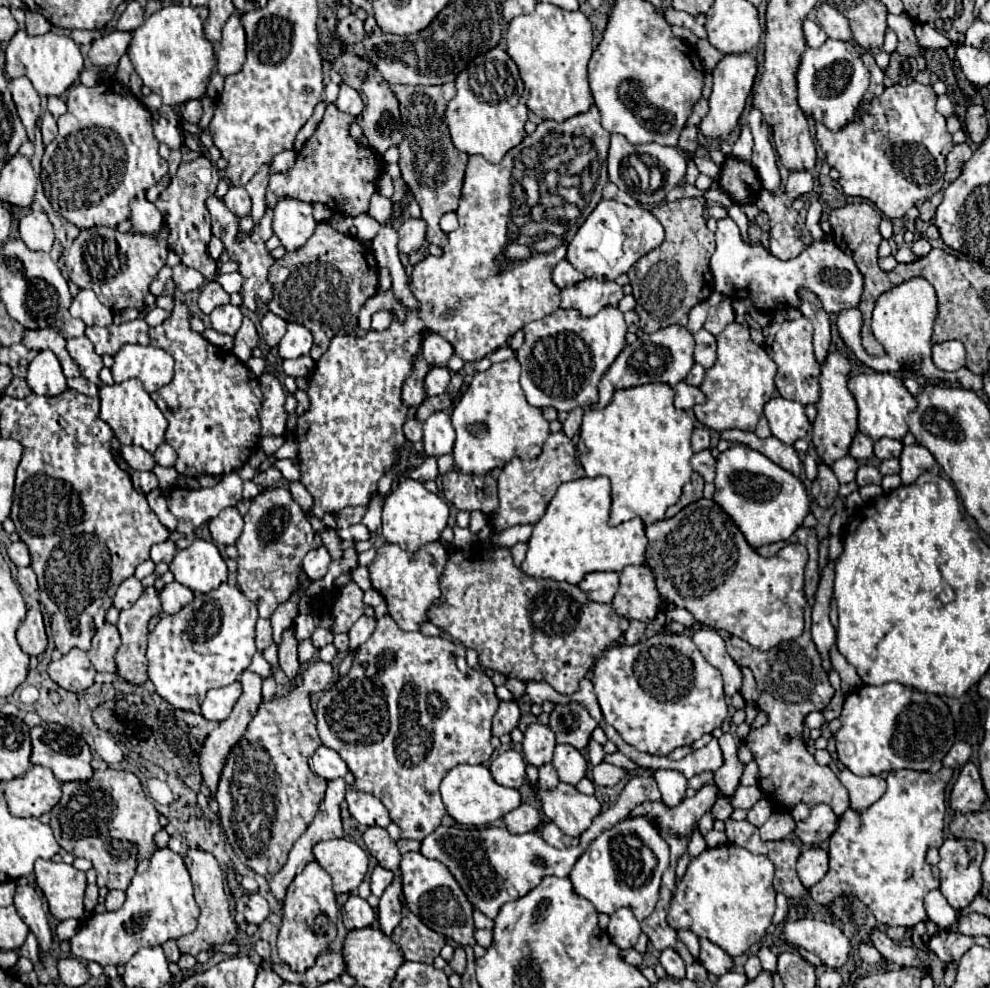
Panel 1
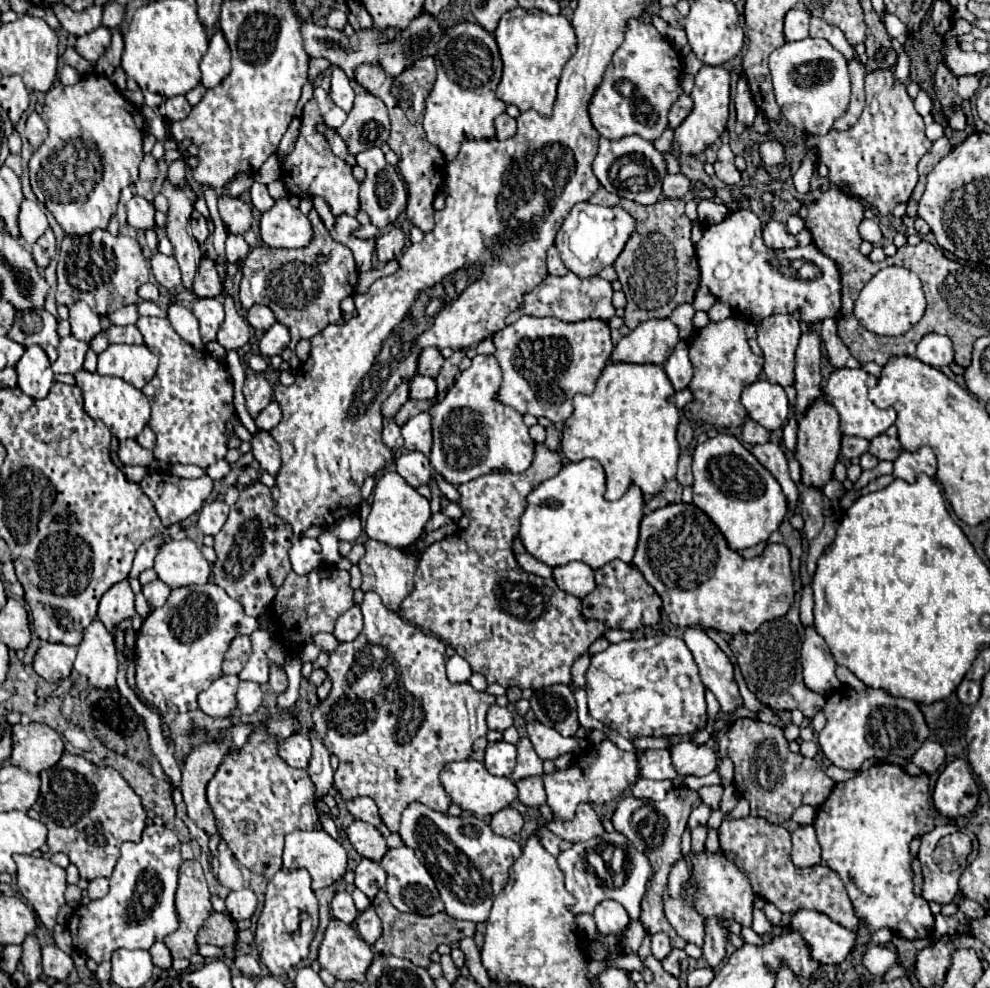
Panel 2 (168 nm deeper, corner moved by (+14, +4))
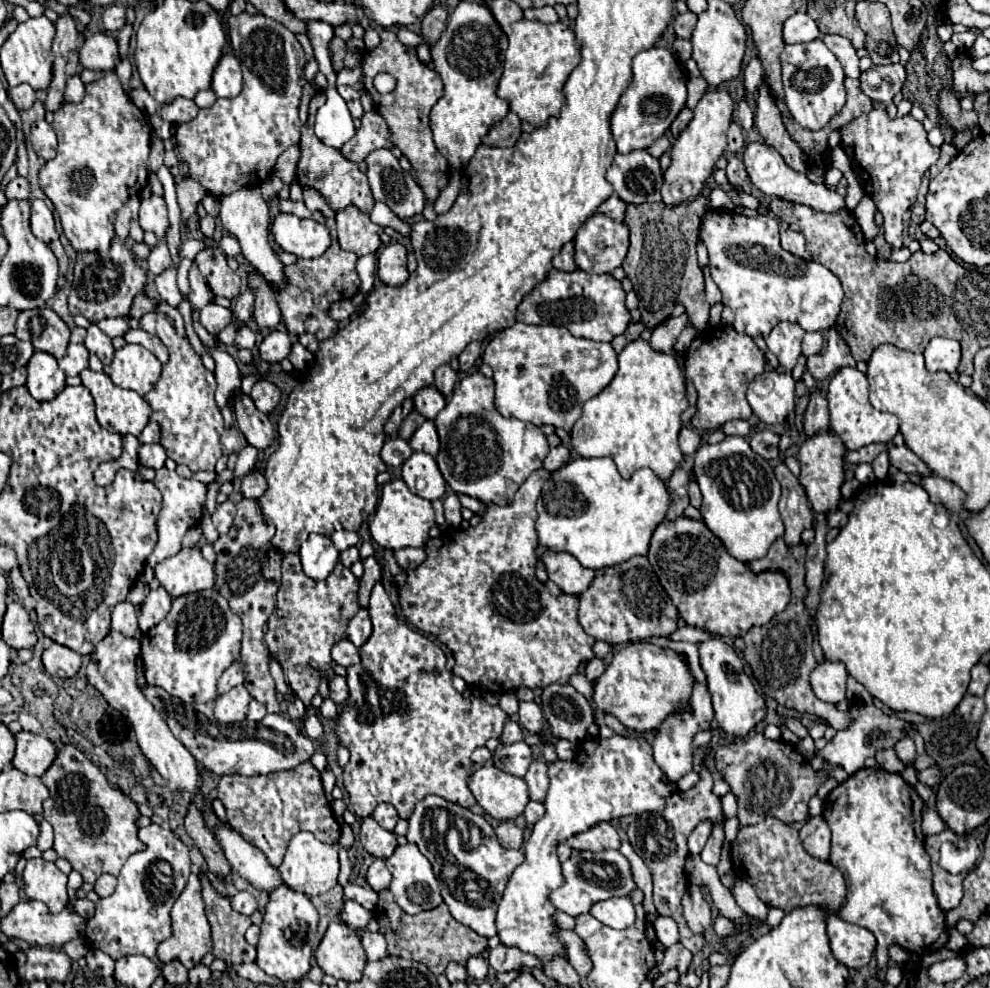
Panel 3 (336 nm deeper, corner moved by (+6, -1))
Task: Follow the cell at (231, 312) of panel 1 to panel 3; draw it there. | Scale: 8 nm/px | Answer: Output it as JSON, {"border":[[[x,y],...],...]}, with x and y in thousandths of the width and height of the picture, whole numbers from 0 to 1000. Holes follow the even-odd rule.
{"border":[[[212,307],[202,315],[202,327],[212,339],[220,339],[226,331],[232,329],[232,323],[234,323],[234,315],[218,307]]]}

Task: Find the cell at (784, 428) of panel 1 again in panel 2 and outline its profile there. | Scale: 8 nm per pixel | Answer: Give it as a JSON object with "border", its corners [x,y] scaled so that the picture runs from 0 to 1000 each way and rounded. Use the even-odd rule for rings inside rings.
{"border":[[[766,385],[749,397],[749,409],[756,421],[776,437],[788,435],[796,427],[796,403],[790,391]]]}

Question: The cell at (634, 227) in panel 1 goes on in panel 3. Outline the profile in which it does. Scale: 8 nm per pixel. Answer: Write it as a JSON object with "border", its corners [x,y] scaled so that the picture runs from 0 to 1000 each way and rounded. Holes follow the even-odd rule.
{"border":[[[598,218],[582,236],[582,266],[594,276],[616,276],[626,270],[634,254],[634,230],[612,218]]]}

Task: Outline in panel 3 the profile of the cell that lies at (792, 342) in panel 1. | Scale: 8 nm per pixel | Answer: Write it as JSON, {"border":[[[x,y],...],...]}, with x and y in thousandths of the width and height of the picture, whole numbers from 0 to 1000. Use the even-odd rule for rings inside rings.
{"border":[[[790,325],[786,327],[780,337],[776,339],[774,343],[774,349],[776,353],[786,361],[788,369],[798,378],[800,371],[804,369],[804,363],[808,361],[808,347],[810,347],[810,341],[812,341],[812,333],[806,329],[806,327],[796,327],[796,325]]]}

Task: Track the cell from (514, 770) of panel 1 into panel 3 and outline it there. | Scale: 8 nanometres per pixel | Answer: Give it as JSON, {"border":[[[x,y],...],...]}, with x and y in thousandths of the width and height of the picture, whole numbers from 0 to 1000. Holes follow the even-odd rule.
{"border":[[[523,750],[517,754],[505,754],[497,766],[503,778],[521,786],[527,786],[539,768],[537,758],[529,750]]]}

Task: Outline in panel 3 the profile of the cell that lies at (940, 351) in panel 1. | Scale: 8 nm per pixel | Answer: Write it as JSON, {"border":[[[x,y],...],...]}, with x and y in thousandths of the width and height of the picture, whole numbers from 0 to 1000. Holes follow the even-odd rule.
{"border":[[[943,341],[933,353],[933,361],[935,361],[935,373],[939,378],[945,376],[964,378],[970,367],[970,347],[958,341]]]}

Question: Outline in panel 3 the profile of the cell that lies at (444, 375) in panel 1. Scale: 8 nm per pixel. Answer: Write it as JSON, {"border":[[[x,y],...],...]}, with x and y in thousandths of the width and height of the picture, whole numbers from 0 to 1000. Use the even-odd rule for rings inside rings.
{"border":[[[428,392],[418,400],[418,414],[434,426],[448,414],[448,410],[451,406],[444,396],[440,396],[440,392]]]}

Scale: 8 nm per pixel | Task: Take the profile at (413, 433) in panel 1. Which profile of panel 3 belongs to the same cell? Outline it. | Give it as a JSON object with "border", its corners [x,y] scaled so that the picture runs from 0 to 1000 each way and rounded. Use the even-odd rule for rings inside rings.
{"border":[[[396,440],[390,444],[388,452],[386,452],[386,467],[392,471],[392,473],[404,473],[408,469],[408,465],[412,465],[412,461],[416,461],[416,454],[412,450],[412,446],[404,444],[402,440]]]}

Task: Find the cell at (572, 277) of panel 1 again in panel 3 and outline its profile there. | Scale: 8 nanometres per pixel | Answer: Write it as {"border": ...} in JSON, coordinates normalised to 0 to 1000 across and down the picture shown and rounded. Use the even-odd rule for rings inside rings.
{"border":[[[572,246],[568,250],[568,254],[558,262],[558,268],[566,274],[582,274],[582,266],[580,266],[580,246]]]}

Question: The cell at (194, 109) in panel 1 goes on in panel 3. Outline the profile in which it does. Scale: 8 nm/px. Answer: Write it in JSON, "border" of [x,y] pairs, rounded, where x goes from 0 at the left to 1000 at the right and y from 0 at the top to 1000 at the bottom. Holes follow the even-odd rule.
{"border":[[[180,98],[176,100],[174,104],[166,106],[162,110],[164,114],[164,120],[168,122],[174,122],[174,124],[188,124],[188,122],[194,122],[198,116],[200,116],[200,106],[194,102],[194,100],[186,100],[186,98]]]}

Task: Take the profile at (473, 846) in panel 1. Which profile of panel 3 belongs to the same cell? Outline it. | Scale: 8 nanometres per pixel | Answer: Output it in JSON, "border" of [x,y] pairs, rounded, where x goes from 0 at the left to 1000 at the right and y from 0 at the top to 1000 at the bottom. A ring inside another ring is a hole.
{"border":[[[432,805],[420,815],[410,849],[420,853],[426,865],[430,865],[430,869],[436,873],[446,910],[455,918],[457,928],[491,950],[499,948],[503,914],[517,882],[529,871],[529,863],[509,859],[503,853],[497,835],[487,825],[479,825],[475,819],[455,813],[442,805]],[[444,819],[453,821],[451,829],[444,829]]]}

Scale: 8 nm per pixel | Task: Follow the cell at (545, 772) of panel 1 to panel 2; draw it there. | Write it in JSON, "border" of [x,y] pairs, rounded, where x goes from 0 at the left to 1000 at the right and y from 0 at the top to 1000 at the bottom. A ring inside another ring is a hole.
{"border":[[[535,785],[527,787],[521,791],[523,798],[523,808],[531,816],[545,816],[552,812],[552,802],[549,802],[549,791],[547,785]]]}

